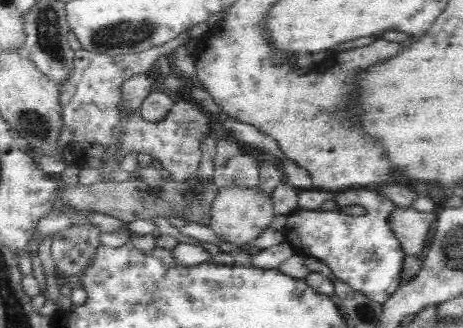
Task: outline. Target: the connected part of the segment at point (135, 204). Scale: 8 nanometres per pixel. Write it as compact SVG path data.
M197 172L190 174L184 182L178 182L171 176L162 178L158 188L148 186L141 177L136 176L128 181L102 183L99 181L91 185L67 185L60 193L60 200L74 206L76 210L93 210L113 216L124 222L135 220L153 221L154 218L166 218L179 224L197 222L209 226L211 221L211 208L220 188L209 180L203 180Z

